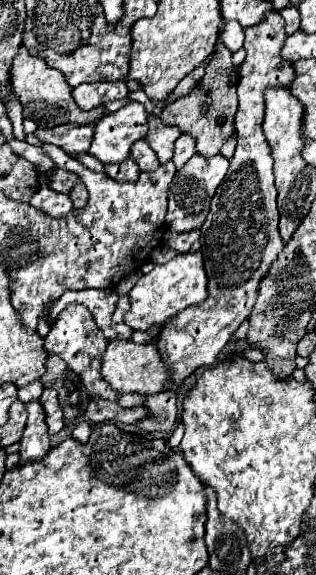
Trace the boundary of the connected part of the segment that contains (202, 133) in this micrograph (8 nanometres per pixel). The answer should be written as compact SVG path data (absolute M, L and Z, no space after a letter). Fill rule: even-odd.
M219 41L215 45L213 59L207 63L205 77L201 79L201 89L193 89L189 95L179 97L177 101L169 103L159 113L159 119L163 125L171 125L171 127L177 127L181 133L193 135L195 137L195 151L197 151L197 155L203 155L203 157L217 155L221 145L233 135L233 117L237 111L237 95L235 95L237 79L235 79L231 55L233 53L227 47L223 47L223 43ZM201 105L209 105L209 113L203 115Z

